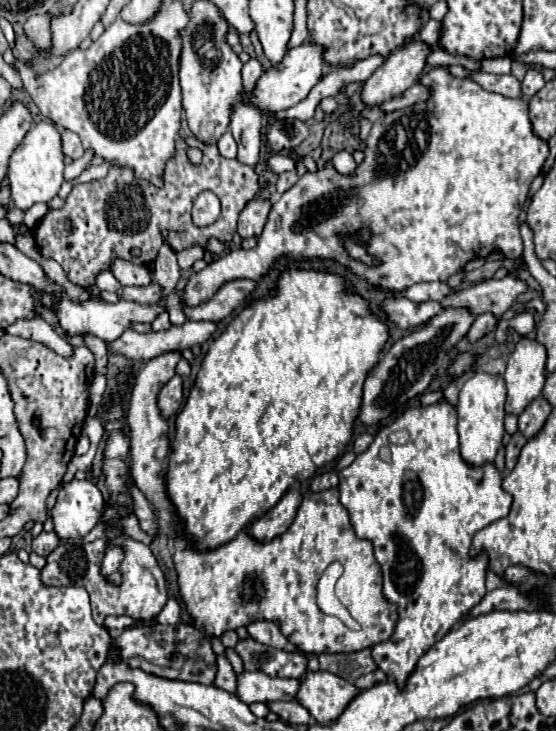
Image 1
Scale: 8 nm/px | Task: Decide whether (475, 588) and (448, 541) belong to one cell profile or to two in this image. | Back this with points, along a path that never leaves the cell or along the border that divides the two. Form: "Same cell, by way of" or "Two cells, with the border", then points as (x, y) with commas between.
Same cell, by way of (471, 572), (463, 559)

